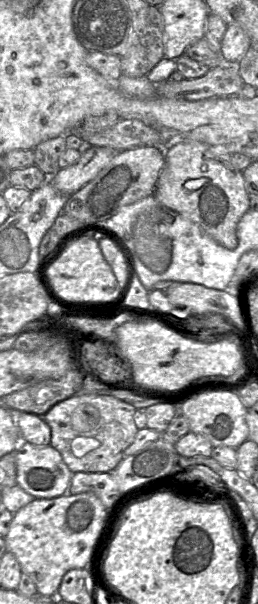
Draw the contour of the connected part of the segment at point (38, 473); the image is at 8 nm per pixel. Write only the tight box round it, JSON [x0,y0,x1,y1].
[16,435,73,499]

